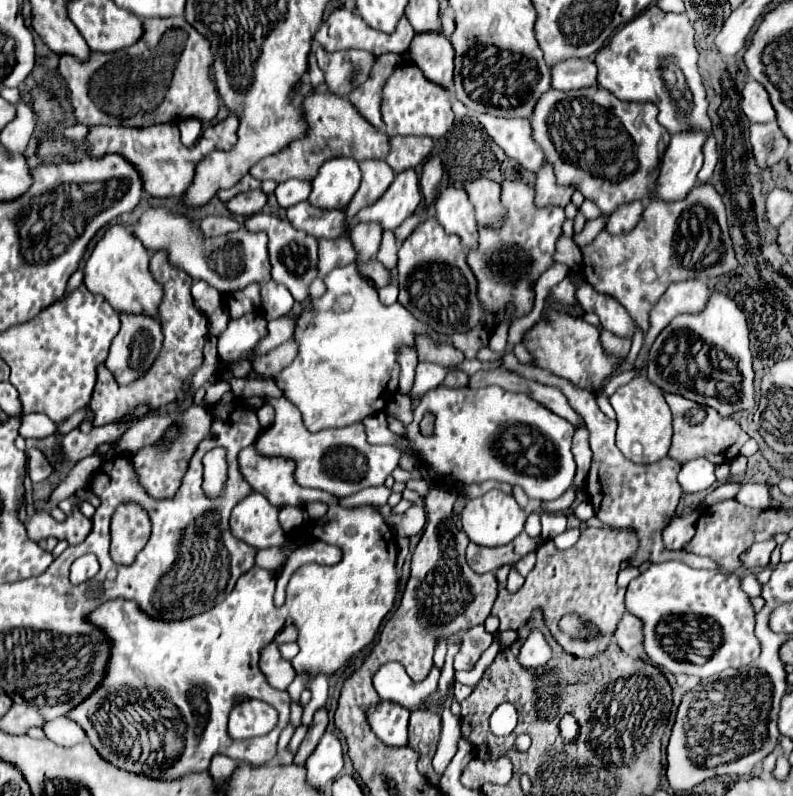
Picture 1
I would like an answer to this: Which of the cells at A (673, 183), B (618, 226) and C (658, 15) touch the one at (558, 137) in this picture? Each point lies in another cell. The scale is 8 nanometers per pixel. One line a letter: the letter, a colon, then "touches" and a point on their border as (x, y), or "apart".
A: touches (660, 165)
B: touches (626, 204)
C: touches (639, 102)

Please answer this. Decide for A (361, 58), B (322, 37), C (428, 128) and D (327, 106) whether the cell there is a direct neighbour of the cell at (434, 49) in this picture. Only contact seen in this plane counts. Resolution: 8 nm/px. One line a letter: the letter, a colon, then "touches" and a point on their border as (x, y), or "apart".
A: apart
B: touches (410, 43)
C: touches (428, 78)
D: apart

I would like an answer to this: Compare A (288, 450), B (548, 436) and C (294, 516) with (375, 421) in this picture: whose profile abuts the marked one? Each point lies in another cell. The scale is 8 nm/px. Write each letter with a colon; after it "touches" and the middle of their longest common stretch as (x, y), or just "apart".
A: touches (373, 443)
B: touches (401, 442)
C: apart

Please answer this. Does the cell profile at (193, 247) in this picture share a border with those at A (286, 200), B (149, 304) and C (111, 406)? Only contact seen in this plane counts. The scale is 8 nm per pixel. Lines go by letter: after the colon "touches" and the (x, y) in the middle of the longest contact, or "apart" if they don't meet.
A: apart
B: touches (142, 243)
C: touches (173, 265)

